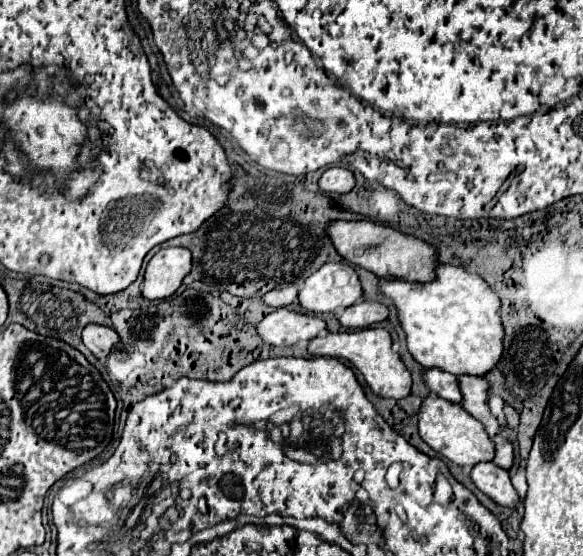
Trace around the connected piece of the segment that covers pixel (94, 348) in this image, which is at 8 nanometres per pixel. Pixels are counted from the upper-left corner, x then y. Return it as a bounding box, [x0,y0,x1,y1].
[83,324,119,360]

